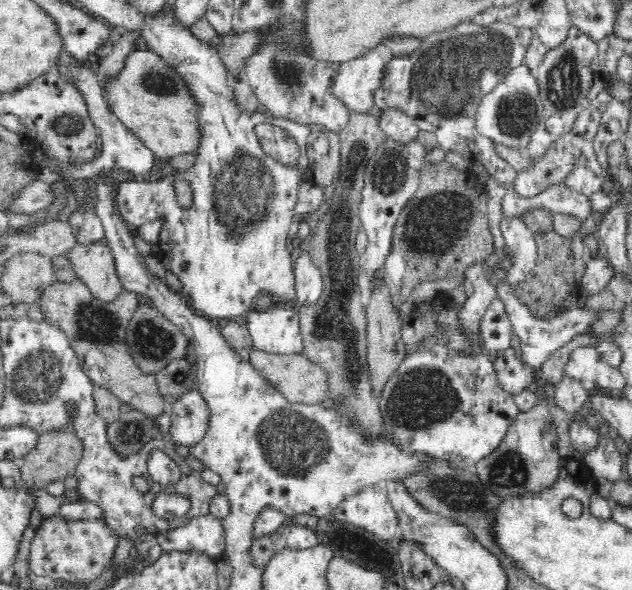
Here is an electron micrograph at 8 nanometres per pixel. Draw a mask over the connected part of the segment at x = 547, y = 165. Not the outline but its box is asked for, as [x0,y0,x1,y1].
[512,80,615,198]

